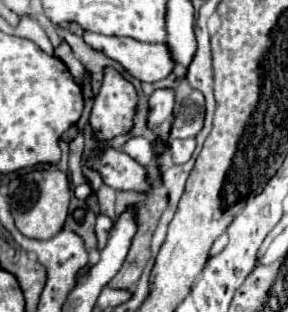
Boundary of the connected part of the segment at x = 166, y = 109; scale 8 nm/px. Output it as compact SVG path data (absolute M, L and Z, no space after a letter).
M158 89L150 95L150 99L148 99L148 117L146 117L148 129L158 129L172 115L174 99L176 99L174 89Z

